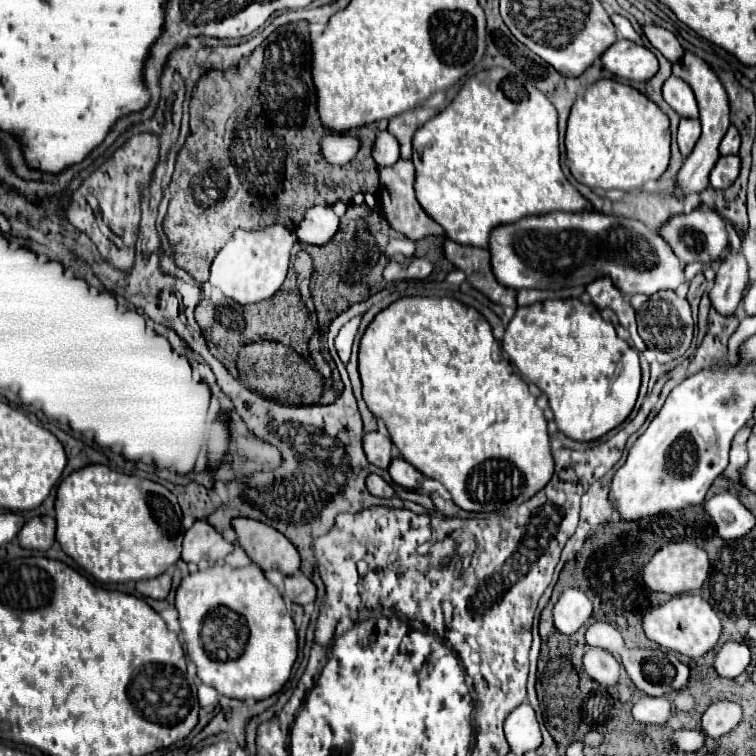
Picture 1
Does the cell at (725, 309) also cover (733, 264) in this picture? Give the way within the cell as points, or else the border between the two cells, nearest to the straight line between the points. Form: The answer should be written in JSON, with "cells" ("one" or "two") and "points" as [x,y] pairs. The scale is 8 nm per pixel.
{"cells":"one","points":[[731,303]]}

